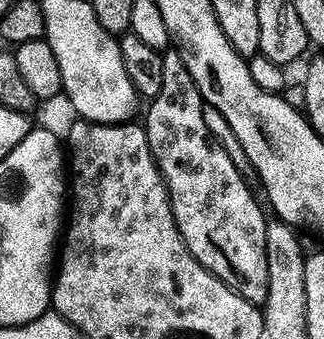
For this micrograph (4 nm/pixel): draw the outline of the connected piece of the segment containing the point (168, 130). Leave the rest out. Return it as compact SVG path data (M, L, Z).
M174 49L163 51L161 89L157 97L146 104L147 140L153 161L161 173L171 198L171 208L177 229L193 257L209 273L213 273L225 285L229 285L241 297L251 303L262 305L266 301L268 288L268 270L266 269L265 235L268 216L263 216L265 207L262 202L255 200L249 184L243 180L244 172L235 165L229 153L220 145L209 125L205 125L203 116L204 101L197 85L193 85L193 77L189 77L189 69L185 69L185 61Z

